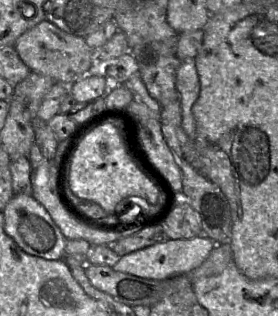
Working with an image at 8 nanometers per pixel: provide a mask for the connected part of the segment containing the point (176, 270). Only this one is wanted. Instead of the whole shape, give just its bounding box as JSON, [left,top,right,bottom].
[112,235,216,280]

